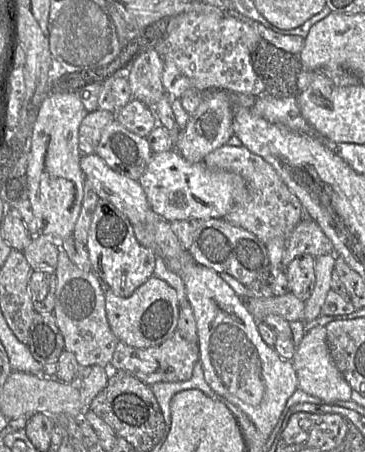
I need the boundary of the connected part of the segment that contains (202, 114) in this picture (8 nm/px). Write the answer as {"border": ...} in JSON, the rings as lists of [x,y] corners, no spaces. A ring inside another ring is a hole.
{"border":[[[211,90],[201,94],[201,101],[194,113],[189,115],[188,123],[183,131],[179,132],[178,141],[175,149],[188,162],[203,162],[204,158],[217,148],[227,144],[229,139],[234,135],[233,117],[235,110],[238,108],[251,108],[256,101],[254,95],[228,92],[225,90]]]}

